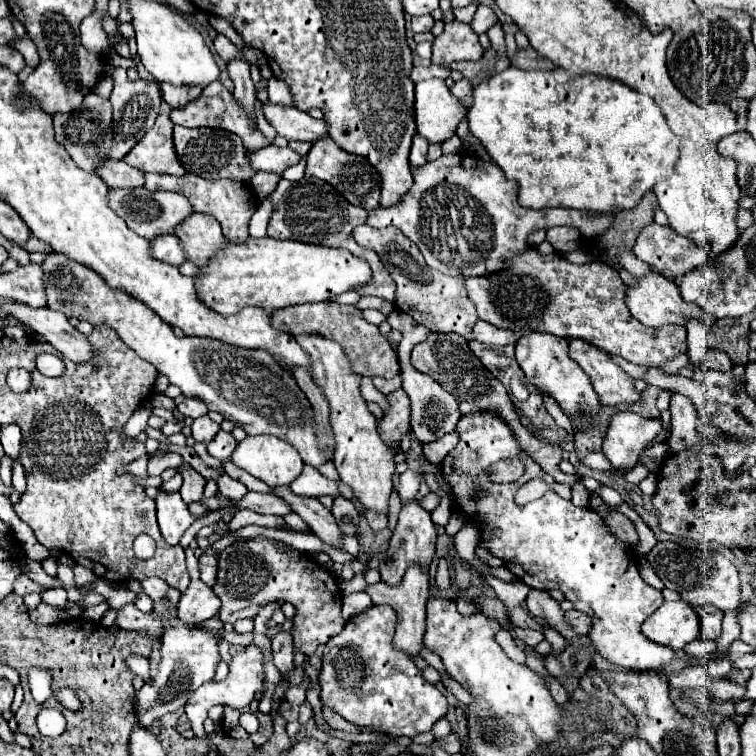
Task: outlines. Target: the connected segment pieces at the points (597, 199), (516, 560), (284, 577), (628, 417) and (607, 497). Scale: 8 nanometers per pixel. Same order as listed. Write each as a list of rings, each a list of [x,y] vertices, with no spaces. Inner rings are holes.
[[[510,66],[504,72],[490,76],[486,82],[474,88],[474,104],[468,112],[468,124],[470,124],[470,134],[480,140],[480,144],[486,148],[492,160],[506,172],[510,180],[518,182],[520,204],[532,210],[560,206],[560,208],[574,208],[582,212],[616,212],[616,210],[634,208],[634,204],[638,204],[638,200],[646,194],[646,190],[652,190],[658,180],[666,178],[666,174],[674,170],[674,164],[678,160],[678,140],[670,132],[658,104],[648,94],[636,92],[634,88],[628,88],[624,82],[618,82],[612,78],[594,76],[594,74],[574,76],[562,68],[554,68],[550,72],[536,72],[536,70],[520,70],[516,66]]]
[[[470,412],[468,416],[462,416],[456,432],[458,432],[458,444],[456,448],[440,462],[440,470],[446,478],[446,482],[450,484],[452,492],[456,498],[452,498],[452,512],[462,514],[468,522],[476,524],[476,518],[484,520],[484,524],[476,524],[482,530],[490,530],[490,536],[486,540],[486,536],[480,534],[480,546],[486,548],[492,556],[500,558],[504,562],[504,566],[524,584],[528,584],[530,588],[538,588],[538,590],[560,590],[566,600],[572,602],[574,610],[584,612],[586,616],[592,618],[592,628],[588,632],[592,644],[596,646],[596,650],[610,660],[612,664],[616,664],[618,668],[624,670],[670,670],[672,660],[676,660],[676,652],[672,652],[670,648],[664,648],[662,644],[650,642],[642,632],[640,626],[642,622],[656,610],[662,606],[664,598],[662,592],[648,586],[640,574],[638,574],[638,566],[636,566],[636,554],[634,550],[624,544],[622,540],[618,540],[614,534],[610,534],[608,526],[604,524],[604,520],[590,508],[576,508],[570,500],[560,498],[554,490],[548,490],[542,498],[528,502],[524,506],[518,506],[514,502],[514,494],[516,490],[526,484],[532,478],[542,478],[548,484],[554,484],[554,478],[548,476],[540,464],[536,464],[518,444],[514,432],[510,432],[512,428],[502,420],[500,414],[494,412]],[[518,456],[524,464],[526,464],[526,472],[518,482],[512,484],[494,484],[490,482],[490,478],[486,476],[486,468],[490,468],[490,464],[494,464],[496,460],[502,458],[514,458]]]
[[[252,538],[232,544],[220,552],[214,594],[222,600],[218,614],[220,620],[232,624],[240,618],[254,618],[268,602],[292,602],[296,613],[290,632],[294,646],[304,656],[312,656],[320,644],[326,644],[332,636],[340,634],[346,624],[340,616],[342,592],[336,578],[322,570],[310,556],[298,550],[282,552],[276,548],[276,542],[266,538]]]
[[[630,410],[616,412],[610,418],[602,452],[610,458],[614,470],[632,468],[636,466],[640,452],[652,444],[660,430],[662,422],[658,418],[642,418]]]
[[[600,484],[600,486],[598,486],[598,490],[596,490],[594,494],[598,494],[598,496],[600,496],[606,504],[610,504],[610,506],[618,506],[618,504],[622,504],[620,494],[618,494],[614,488],[610,488],[610,486]]]

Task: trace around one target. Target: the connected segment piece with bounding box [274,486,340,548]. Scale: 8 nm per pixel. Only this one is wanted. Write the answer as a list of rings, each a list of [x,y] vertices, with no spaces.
[[[278,486],[274,488],[274,494],[282,498],[286,504],[290,504],[292,512],[296,512],[316,536],[320,536],[322,542],[332,544],[334,548],[340,548],[340,530],[334,524],[334,516],[318,502],[318,498],[308,498],[308,496],[296,496],[288,486]]]

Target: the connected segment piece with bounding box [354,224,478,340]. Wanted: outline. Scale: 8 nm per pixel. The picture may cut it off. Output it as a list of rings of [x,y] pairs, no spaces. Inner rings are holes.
[[[362,224],[354,230],[354,240],[378,252],[386,270],[390,272],[392,280],[398,286],[396,306],[402,312],[410,314],[418,324],[424,324],[434,332],[456,332],[466,340],[472,340],[470,334],[474,324],[478,322],[478,314],[476,314],[476,306],[468,298],[464,278],[460,280],[460,276],[446,276],[438,270],[428,268],[418,246],[414,246],[412,240],[402,236],[396,228],[378,230],[378,228],[370,228],[368,224]]]

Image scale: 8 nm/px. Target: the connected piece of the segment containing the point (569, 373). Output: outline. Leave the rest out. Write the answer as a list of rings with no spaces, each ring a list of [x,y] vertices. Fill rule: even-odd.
[[[532,332],[516,342],[516,360],[526,374],[526,380],[534,384],[540,392],[548,392],[566,414],[576,414],[578,410],[594,414],[602,406],[586,372],[574,360],[570,360],[566,338]]]

